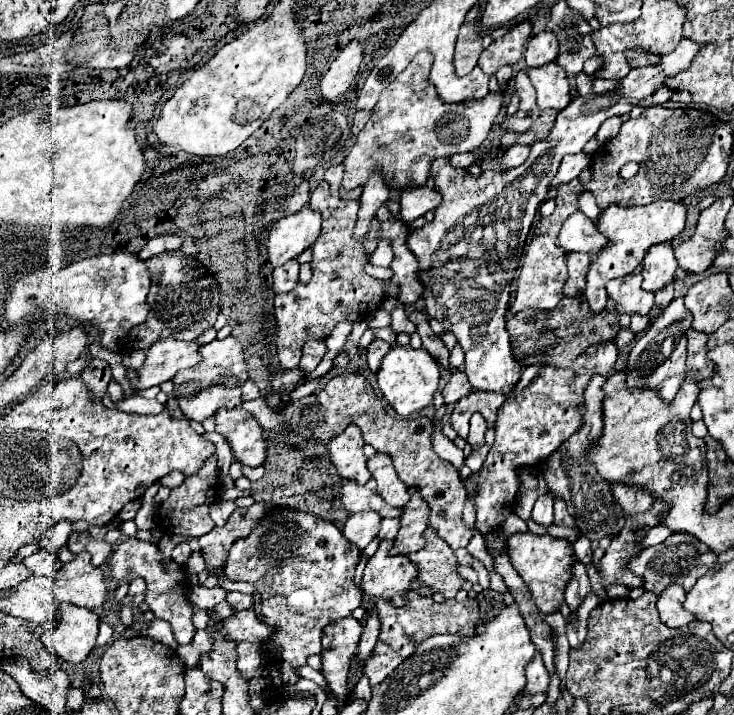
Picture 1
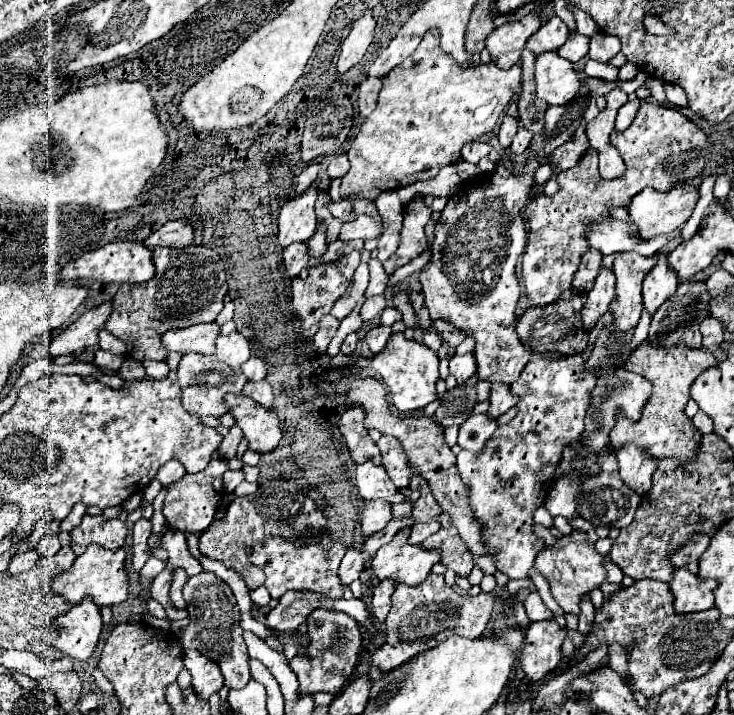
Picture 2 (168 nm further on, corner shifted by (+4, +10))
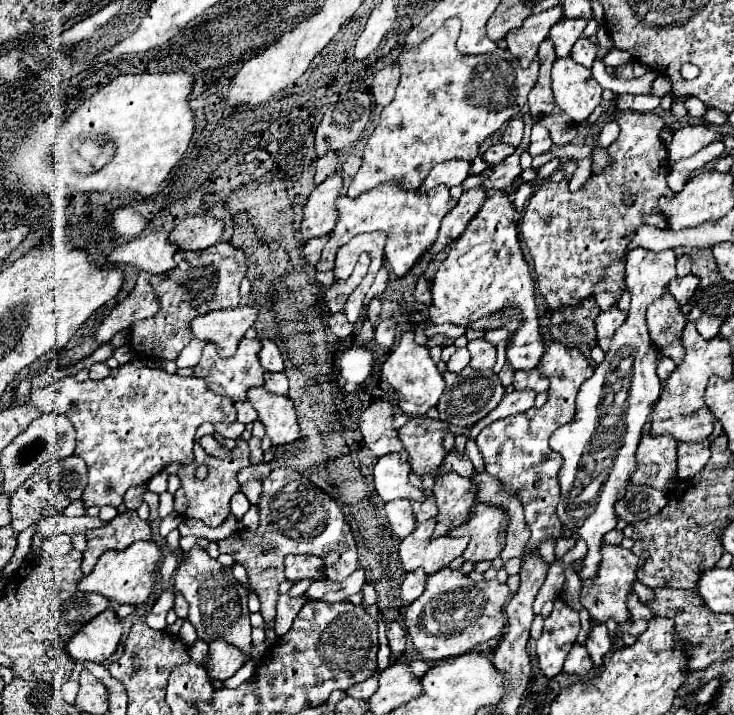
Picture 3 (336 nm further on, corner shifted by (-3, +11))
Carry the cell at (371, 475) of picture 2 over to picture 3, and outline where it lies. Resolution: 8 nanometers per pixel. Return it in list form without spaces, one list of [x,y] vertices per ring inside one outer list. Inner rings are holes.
[[[390,453],[378,459],[374,467],[374,483],[376,491],[384,501],[392,499],[426,499],[424,491],[416,489],[408,481],[410,475],[410,465],[408,461],[402,461],[400,453]]]

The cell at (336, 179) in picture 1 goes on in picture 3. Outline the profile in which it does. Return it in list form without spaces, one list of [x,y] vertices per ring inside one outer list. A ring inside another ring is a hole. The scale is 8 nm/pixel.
[[[350,155],[350,157],[342,163],[342,171],[344,171],[348,177],[354,177],[354,175],[358,173],[360,165],[362,165],[362,159],[360,159],[358,155]]]

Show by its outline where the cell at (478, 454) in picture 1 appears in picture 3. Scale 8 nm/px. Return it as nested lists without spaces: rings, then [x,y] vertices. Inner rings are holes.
[[[522,389],[522,391],[512,391],[504,397],[504,401],[500,401],[500,405],[488,413],[488,417],[484,417],[482,421],[478,421],[474,427],[472,427],[472,439],[486,427],[490,425],[492,421],[498,421],[498,419],[506,419],[510,415],[518,415],[518,413],[524,413],[528,411],[530,407],[534,407],[534,399],[536,399],[536,391],[532,389]]]

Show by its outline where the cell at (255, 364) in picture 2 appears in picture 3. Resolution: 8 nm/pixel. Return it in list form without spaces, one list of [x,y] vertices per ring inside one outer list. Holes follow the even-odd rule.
[[[264,337],[260,341],[262,341],[262,351],[260,351],[262,367],[266,371],[284,371],[284,361],[282,361],[278,345],[272,339],[268,339],[268,337]]]

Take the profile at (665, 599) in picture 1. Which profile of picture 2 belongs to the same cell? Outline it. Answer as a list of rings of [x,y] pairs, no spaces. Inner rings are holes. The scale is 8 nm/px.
[[[677,568],[669,580],[675,612],[689,614],[713,608],[713,586],[717,586],[717,582],[699,582],[689,570]]]

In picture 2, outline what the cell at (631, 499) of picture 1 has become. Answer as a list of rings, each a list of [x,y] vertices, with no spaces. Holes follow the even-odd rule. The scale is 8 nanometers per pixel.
[[[625,446],[617,452],[621,480],[639,496],[643,496],[651,486],[651,476],[657,470],[657,460],[649,454],[641,454],[637,446]]]

